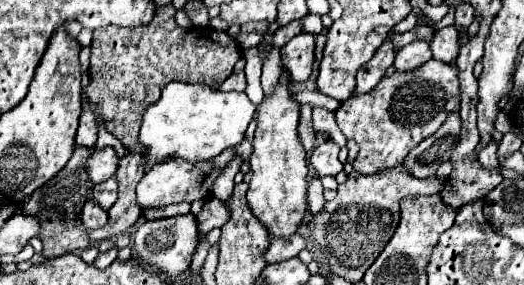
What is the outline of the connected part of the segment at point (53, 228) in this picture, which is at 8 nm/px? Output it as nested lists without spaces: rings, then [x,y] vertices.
[[[75,147],[73,157],[69,163],[41,189],[37,189],[29,203],[21,209],[23,215],[31,215],[41,223],[41,239],[43,239],[43,253],[45,257],[59,257],[69,251],[87,249],[93,241],[87,237],[87,229],[81,223],[81,209],[89,199],[89,177],[85,169],[85,161],[93,155],[93,147]]]

